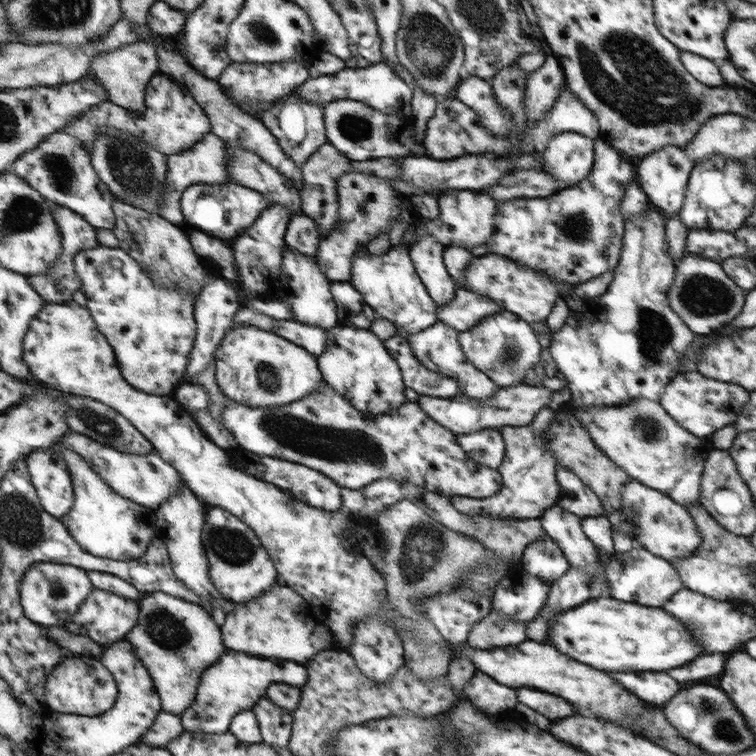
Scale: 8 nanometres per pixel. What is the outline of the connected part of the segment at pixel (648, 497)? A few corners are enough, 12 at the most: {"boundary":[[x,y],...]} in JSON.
{"boundary":[[632,479],[622,512],[637,546],[670,562],[703,537],[672,497]]}

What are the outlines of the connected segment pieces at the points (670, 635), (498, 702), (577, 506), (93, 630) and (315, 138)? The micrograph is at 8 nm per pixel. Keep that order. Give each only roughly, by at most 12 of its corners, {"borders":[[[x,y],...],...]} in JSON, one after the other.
{"borders":[[[608,595],[552,624],[552,646],[606,672],[702,654],[662,608]],[[480,671],[466,684],[463,698],[494,716],[515,710],[512,688]],[[561,467],[560,499],[583,519],[604,514],[603,503],[571,469]],[[95,589],[70,633],[104,645],[120,642],[138,626],[138,599]],[[292,92],[261,116],[303,165],[328,143],[323,108]]]}

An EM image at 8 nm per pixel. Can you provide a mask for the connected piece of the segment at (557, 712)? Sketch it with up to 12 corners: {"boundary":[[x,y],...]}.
{"boundary":[[516,688],[524,706],[550,720],[574,714],[560,696]]}

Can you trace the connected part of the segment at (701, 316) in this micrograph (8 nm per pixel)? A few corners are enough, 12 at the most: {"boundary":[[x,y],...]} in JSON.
{"boundary":[[678,260],[668,294],[696,335],[742,311],[744,290],[713,260]]}

